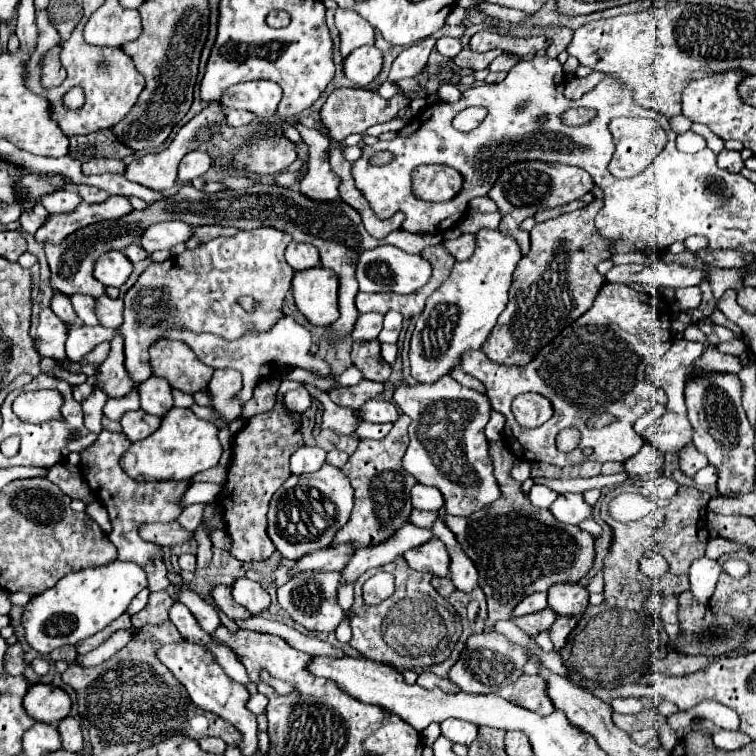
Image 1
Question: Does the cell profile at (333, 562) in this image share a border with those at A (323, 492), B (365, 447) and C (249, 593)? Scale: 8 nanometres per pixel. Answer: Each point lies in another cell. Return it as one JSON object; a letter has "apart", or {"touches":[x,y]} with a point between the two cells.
{"A":{"touches":[311,552]},"B":{"touches":[344,544]},"C":"apart"}

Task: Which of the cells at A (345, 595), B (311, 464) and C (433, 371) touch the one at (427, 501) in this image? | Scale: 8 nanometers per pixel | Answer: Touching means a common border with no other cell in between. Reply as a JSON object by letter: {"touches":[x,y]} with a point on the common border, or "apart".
{"A":"apart","B":"apart","C":"apart"}

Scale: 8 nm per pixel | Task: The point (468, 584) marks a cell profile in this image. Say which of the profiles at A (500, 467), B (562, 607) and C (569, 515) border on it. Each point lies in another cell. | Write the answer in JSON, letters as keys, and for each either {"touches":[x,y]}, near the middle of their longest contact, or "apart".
{"A":{"touches":[473,563]},"B":"apart","C":"apart"}

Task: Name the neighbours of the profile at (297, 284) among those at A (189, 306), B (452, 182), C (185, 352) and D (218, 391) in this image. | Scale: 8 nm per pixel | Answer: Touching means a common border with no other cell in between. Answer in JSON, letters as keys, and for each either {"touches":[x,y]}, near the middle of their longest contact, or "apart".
{"A":{"touches":[291,280]},"B":"apart","C":"apart","D":"apart"}

